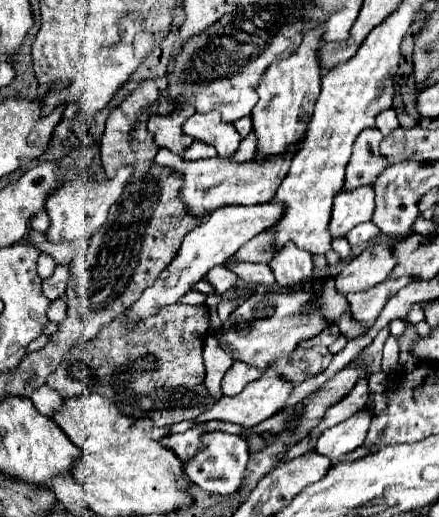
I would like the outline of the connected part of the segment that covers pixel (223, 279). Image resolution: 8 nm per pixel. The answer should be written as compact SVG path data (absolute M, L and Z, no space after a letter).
M221 265L215 267L215 269L211 269L211 271L207 273L207 281L215 287L217 294L223 294L228 289L231 289L231 287L237 283L237 279L239 279L239 277L237 277L233 271L225 271Z

